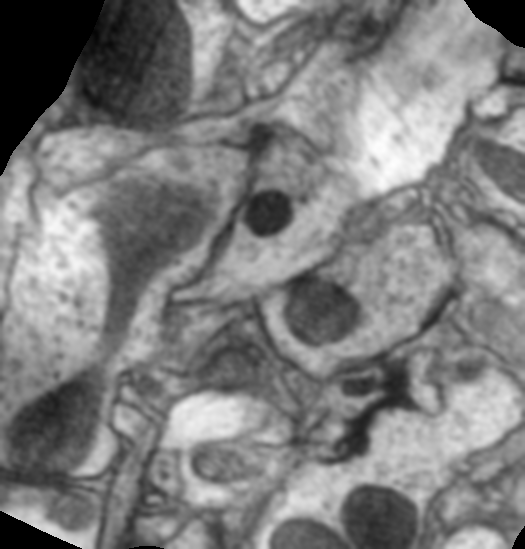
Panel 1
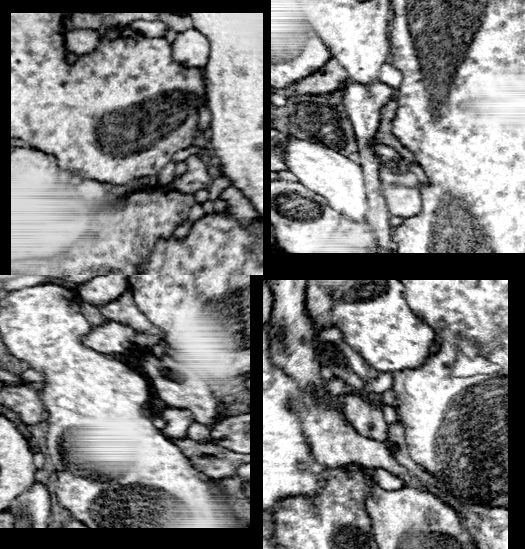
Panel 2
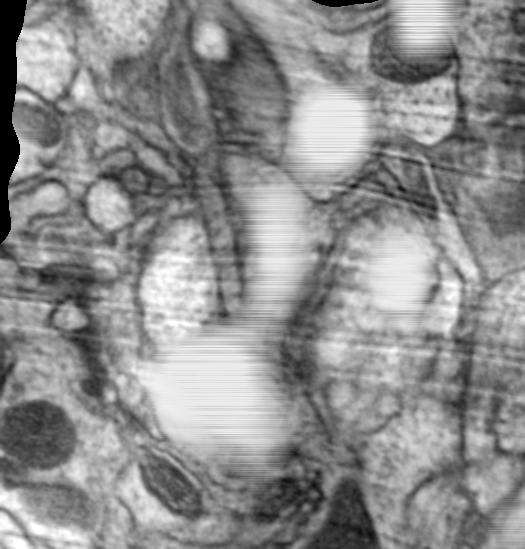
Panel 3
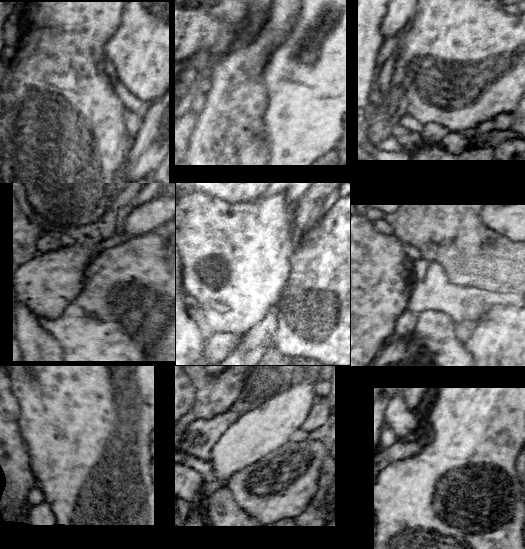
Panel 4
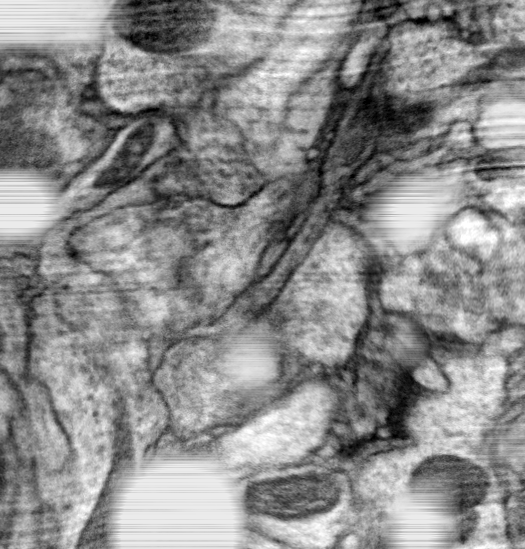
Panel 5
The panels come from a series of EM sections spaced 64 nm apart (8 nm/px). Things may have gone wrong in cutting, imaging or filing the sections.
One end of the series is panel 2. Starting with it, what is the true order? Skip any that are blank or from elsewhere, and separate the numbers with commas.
2, 1, 4, 5, 3

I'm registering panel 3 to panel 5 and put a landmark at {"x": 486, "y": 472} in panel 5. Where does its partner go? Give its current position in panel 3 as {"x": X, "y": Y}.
{"x": 2, "y": 412}

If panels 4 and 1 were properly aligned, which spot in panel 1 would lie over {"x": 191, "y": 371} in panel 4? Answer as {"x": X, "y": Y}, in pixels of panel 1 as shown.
{"x": 174, "y": 323}

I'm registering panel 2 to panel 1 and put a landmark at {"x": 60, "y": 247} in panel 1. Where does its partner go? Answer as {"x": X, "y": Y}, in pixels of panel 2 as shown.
{"x": 498, "y": 68}

